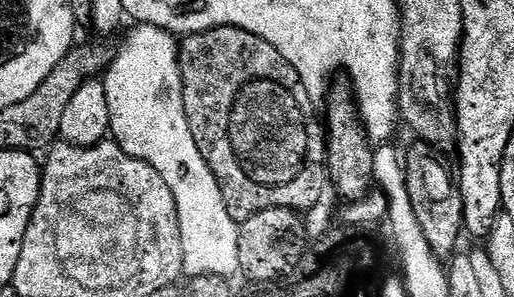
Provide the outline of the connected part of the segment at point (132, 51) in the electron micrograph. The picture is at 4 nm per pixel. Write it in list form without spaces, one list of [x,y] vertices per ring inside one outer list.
[[[140,24],[133,28],[129,34],[129,45],[123,45],[117,56],[114,55],[103,76],[110,135],[125,153],[147,162],[167,182],[175,198],[177,215],[180,218],[181,249],[184,256],[182,271],[191,278],[207,274],[233,278],[233,275],[238,275],[241,269],[238,248],[239,226],[230,215],[219,186],[213,182],[215,173],[201,164],[193,148],[193,142],[189,140],[190,133],[187,132],[187,122],[183,116],[183,101],[180,99],[179,80],[175,70],[178,41],[172,33],[150,24]]]

